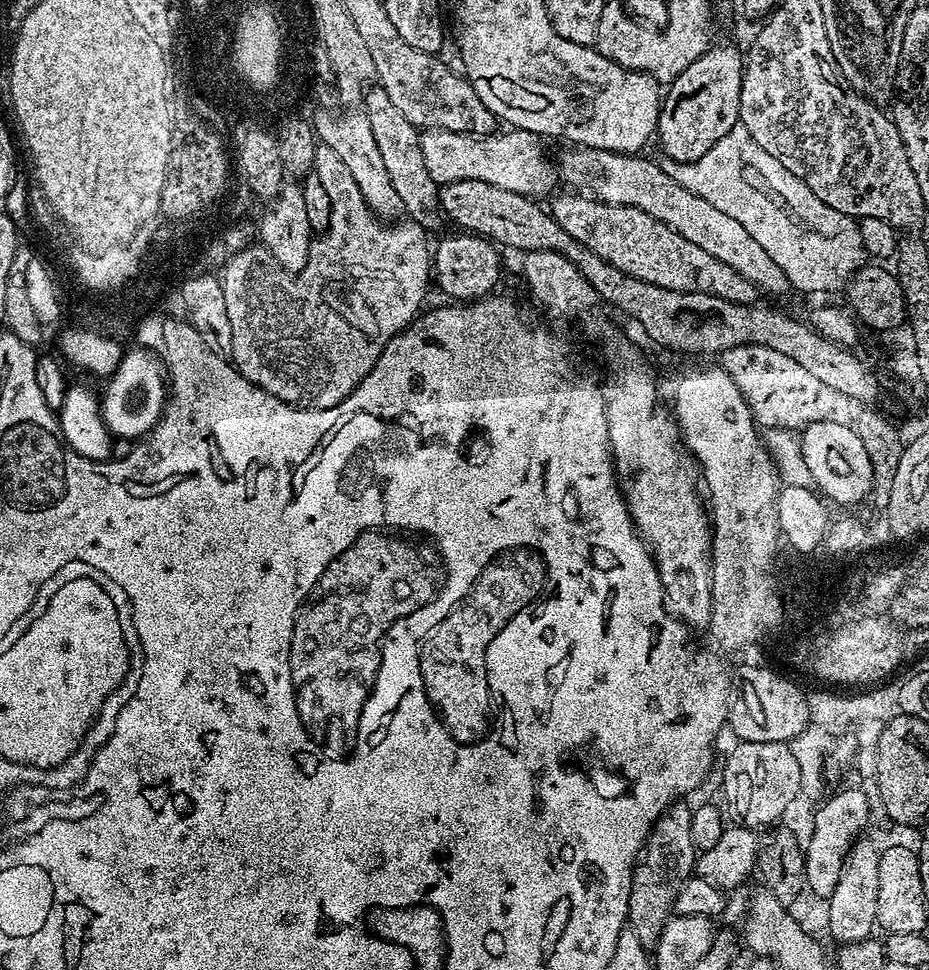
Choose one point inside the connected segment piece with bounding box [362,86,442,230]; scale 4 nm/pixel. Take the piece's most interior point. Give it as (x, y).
(398, 141)

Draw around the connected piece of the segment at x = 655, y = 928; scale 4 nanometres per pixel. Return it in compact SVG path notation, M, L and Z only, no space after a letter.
M684 802L669 804L652 825L644 847L632 865L627 927L647 950L655 949L666 922L673 915L678 890L682 890L684 883L694 875L698 853L690 838L691 817L692 808Z

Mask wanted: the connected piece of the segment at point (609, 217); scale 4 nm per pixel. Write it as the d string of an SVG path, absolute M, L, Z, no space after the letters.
M557 191L551 197L550 211L558 226L562 226L570 238L594 250L594 254L598 254L598 258L610 266L622 270L627 276L633 276L635 280L650 282L666 290L705 292L739 304L751 304L757 299L758 290L746 278L742 278L738 270L726 266L726 262L718 262L718 258L714 258L714 254L706 254L702 246L686 242L682 234L661 220L655 220L646 214L646 210L625 204L608 204L591 195L584 195Z

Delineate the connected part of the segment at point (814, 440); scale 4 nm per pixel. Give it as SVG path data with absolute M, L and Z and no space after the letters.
M814 421L803 427L800 432L800 440L806 467L814 476L817 489L833 505L835 505L834 503L856 504L867 492L873 491L870 455L866 454L866 449L862 446L862 441L852 426L835 422Z

